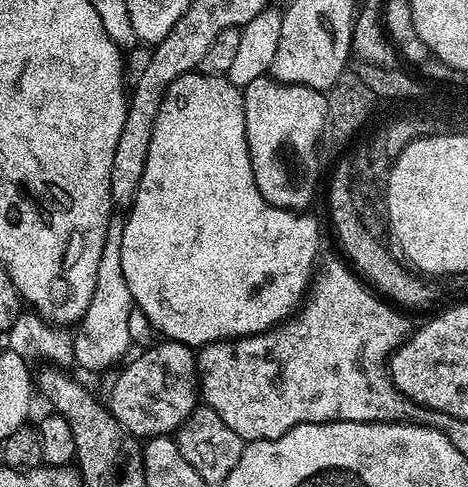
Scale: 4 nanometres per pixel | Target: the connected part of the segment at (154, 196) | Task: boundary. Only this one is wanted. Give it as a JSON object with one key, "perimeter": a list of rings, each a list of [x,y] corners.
{"perimeter":[[[195,70],[184,74],[180,78],[176,78],[176,82],[172,82],[168,86],[168,90],[162,99],[160,110],[156,114],[156,126],[152,126],[152,142],[148,146],[148,162],[144,166],[144,178],[140,182],[140,190],[136,194],[134,203],[128,209],[128,215],[125,217],[122,226],[122,241],[120,242],[120,266],[124,270],[124,282],[128,282],[128,290],[130,291],[130,299],[140,310],[144,310],[144,314],[148,314],[148,322],[152,322],[155,333],[161,334],[163,337],[173,338],[180,344],[189,344],[191,346],[201,346],[204,344],[214,344],[218,340],[227,338],[237,338],[240,336],[257,336],[260,332],[266,332],[287,319],[303,303],[304,297],[307,295],[310,287],[311,279],[316,271],[316,263],[314,259],[318,256],[318,220],[314,216],[306,216],[310,214],[299,214],[297,211],[289,208],[277,208],[272,206],[260,194],[260,190],[256,186],[256,178],[252,174],[252,158],[248,154],[248,138],[246,137],[246,123],[244,122],[244,102],[242,101],[242,89],[231,82],[222,74],[205,74],[201,76],[201,71]]]}

